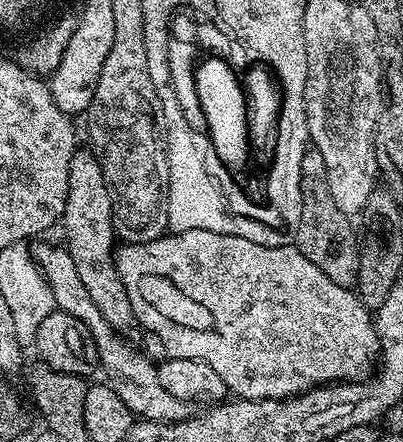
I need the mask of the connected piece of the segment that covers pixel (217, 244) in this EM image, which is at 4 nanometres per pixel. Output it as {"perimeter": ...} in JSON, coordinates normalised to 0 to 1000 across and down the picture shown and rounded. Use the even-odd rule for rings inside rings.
{"perimeter":[[[452,520],[412,527],[404,538],[372,548],[323,548],[288,559],[285,590],[290,622],[305,633],[305,652],[315,661],[315,679],[325,679],[333,722],[360,735],[372,756],[404,769],[412,803],[424,810],[464,814],[504,814],[504,824],[524,824],[524,833],[553,857],[561,885],[591,903],[623,907],[665,900],[722,900],[744,894],[754,882],[779,882],[787,873],[814,873],[821,864],[883,864],[928,835],[940,810],[935,787],[935,742],[921,706],[898,688],[893,674],[868,649],[831,643],[831,633],[801,624],[762,579],[739,566],[734,554],[655,557],[633,552],[633,543],[603,543],[603,534],[546,529],[511,520]]]}

